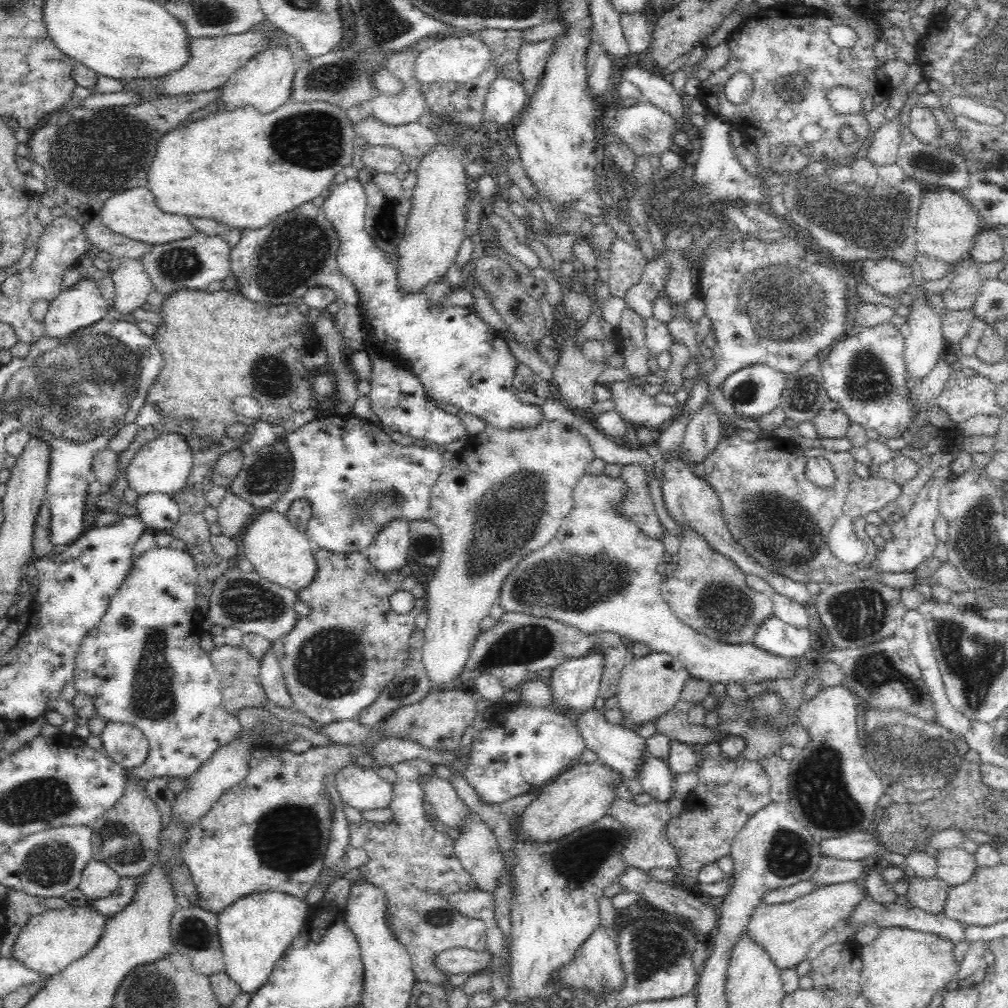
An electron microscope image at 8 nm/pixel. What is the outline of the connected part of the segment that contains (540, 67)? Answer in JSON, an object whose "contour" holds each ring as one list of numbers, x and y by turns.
{"contour":[[544,38,536,42,525,42,518,51,517,68,524,76,522,87,526,94,534,95,544,74,548,57,555,47,555,38]]}

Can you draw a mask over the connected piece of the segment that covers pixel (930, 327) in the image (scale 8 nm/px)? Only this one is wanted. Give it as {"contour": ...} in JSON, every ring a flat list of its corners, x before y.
{"contour":[[919,295,906,319,910,333,905,338,904,359,909,384,922,380,944,358,946,340,941,331,941,318,930,310,927,298]]}

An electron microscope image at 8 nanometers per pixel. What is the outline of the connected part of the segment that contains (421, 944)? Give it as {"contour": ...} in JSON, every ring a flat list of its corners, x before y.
{"contour":[[412,758,396,762,391,768,396,773,389,804,392,819,386,823,348,822,349,845,366,852,367,860,358,869,364,879,384,890,386,921,410,955,415,980,439,984,448,990,451,986,446,983,446,975,434,967,434,956,454,947,486,950,487,930,479,918,463,916,449,904,446,895,476,890,479,886,455,856,454,836,428,820,429,809,418,778,420,774,432,774,432,765]]}

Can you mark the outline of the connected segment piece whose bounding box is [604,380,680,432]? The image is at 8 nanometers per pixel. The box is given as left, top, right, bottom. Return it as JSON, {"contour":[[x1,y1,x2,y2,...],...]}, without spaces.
{"contour":[[614,380,604,386,611,392,615,411,630,425,647,426,658,432,680,412,679,406,659,404,653,396,644,393,642,386,634,386,630,380]]}

